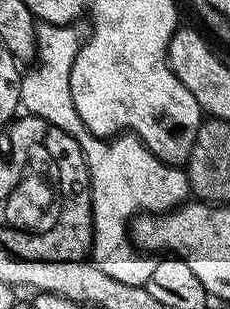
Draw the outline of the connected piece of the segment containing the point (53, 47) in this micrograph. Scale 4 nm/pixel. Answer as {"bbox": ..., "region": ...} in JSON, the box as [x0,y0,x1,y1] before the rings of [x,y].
{"bbox":[19,23,191,287],"region":[[[45,23],[36,26],[37,33],[37,58],[34,60],[32,71],[24,70],[19,80],[19,101],[22,110],[28,115],[35,115],[39,119],[49,121],[49,125],[57,125],[83,151],[87,162],[87,172],[91,175],[91,250],[90,258],[95,267],[101,269],[108,277],[122,281],[124,285],[137,285],[146,287],[149,277],[153,277],[156,260],[150,254],[144,253],[136,247],[130,234],[129,224],[137,213],[166,213],[188,202],[191,195],[191,186],[187,180],[186,170],[179,165],[168,165],[158,159],[136,135],[120,133],[114,137],[103,138],[94,135],[81,121],[77,109],[73,105],[71,96],[71,70],[73,61],[77,57],[81,46],[78,26],[70,23]]]}

